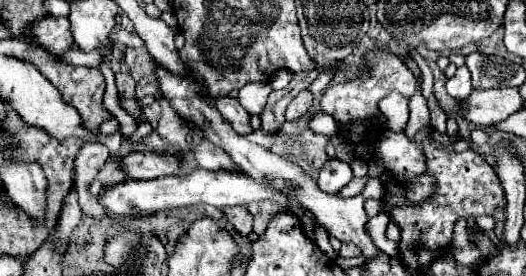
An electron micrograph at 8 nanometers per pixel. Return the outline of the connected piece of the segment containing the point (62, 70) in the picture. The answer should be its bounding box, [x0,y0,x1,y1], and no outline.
[22,44,110,128]

